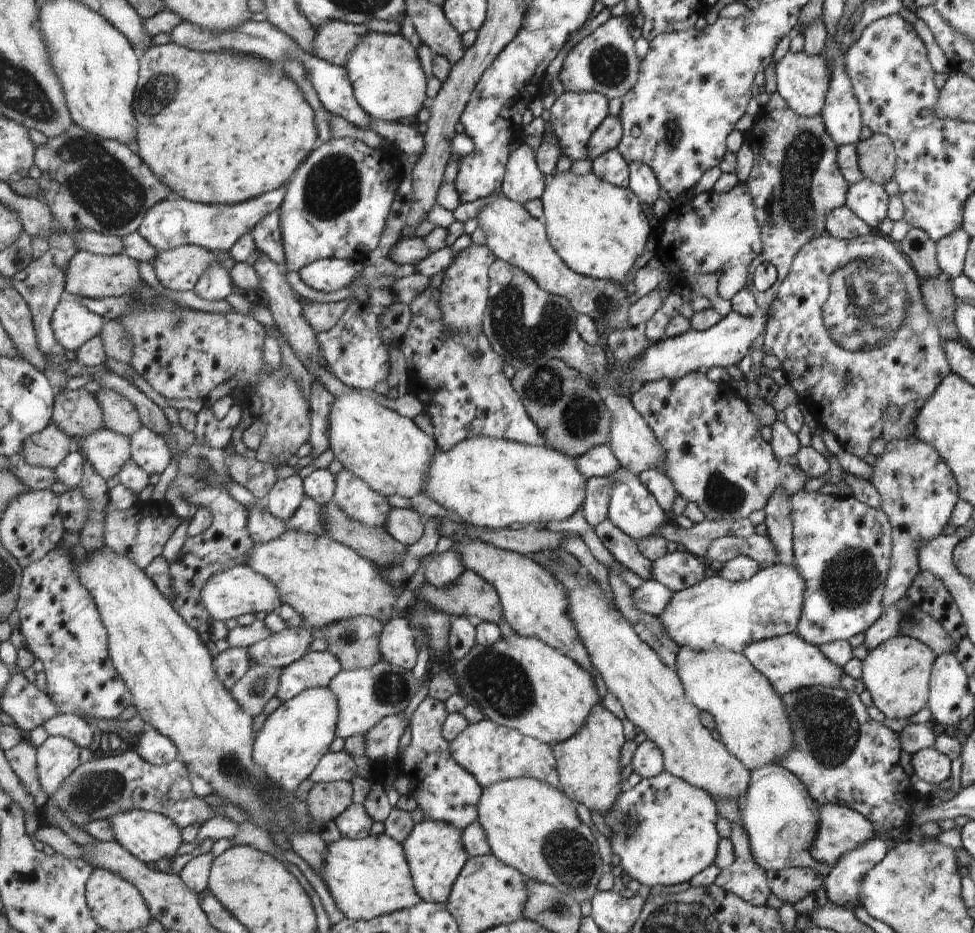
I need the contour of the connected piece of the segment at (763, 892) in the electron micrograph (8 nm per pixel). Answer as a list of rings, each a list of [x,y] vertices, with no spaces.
[[[742,824],[731,825],[731,829],[729,839],[735,850],[736,860],[718,873],[715,883],[750,904],[765,905],[772,893],[767,872],[754,860],[749,838]]]

